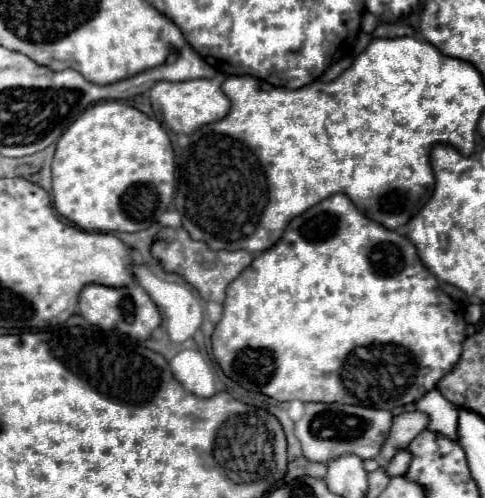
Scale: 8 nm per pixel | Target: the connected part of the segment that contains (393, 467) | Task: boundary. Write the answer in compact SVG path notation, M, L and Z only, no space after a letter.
M401 450L391 462L389 462L389 474L391 476L401 476L409 470L411 464L411 450Z

